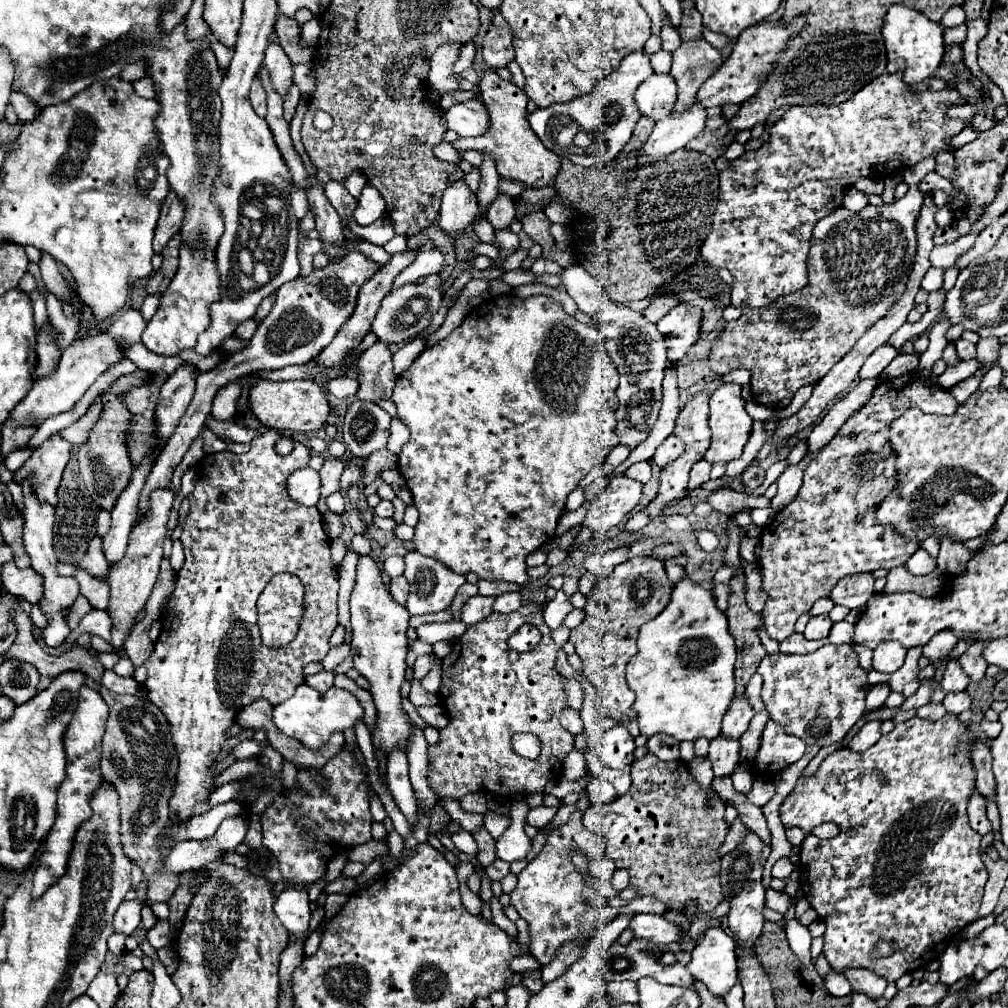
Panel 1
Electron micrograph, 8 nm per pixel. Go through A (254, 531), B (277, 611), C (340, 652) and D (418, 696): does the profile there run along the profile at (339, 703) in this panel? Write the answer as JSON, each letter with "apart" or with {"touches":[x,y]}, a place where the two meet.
{"A":{"touches":[290,695]},"B":"apart","C":"apart","D":"apart"}

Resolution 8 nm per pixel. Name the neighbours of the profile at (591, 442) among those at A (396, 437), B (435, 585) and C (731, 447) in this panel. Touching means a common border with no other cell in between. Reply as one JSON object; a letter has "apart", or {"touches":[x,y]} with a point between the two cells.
{"A":{"touches":[409,433]},"B":{"touches":[440,562]},"C":"apart"}

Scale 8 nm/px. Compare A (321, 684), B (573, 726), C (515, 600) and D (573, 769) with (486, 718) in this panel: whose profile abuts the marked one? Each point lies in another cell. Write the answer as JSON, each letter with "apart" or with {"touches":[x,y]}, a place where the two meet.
{"A":"apart","B":{"touches":[561,724]},"C":{"touches":[508,613]},"D":{"touches":[562,761]}}

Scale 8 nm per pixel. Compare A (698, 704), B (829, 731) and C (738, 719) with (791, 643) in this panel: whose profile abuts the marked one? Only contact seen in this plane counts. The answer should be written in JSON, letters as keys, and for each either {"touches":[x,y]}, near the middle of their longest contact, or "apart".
{"A":"apart","B":{"touches":[804,653]},"C":"apart"}

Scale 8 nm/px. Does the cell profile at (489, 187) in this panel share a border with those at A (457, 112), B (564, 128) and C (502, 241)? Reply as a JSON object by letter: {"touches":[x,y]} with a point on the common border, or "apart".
{"A":"apart","B":"apart","C":"apart"}

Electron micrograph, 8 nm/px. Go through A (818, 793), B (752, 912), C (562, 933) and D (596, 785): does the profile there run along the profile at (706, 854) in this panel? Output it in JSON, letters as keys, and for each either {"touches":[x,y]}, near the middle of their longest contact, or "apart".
{"A":"apart","B":{"touches":[720,879]},"C":{"touches":[594,833]},"D":{"touches":[605,804]}}

